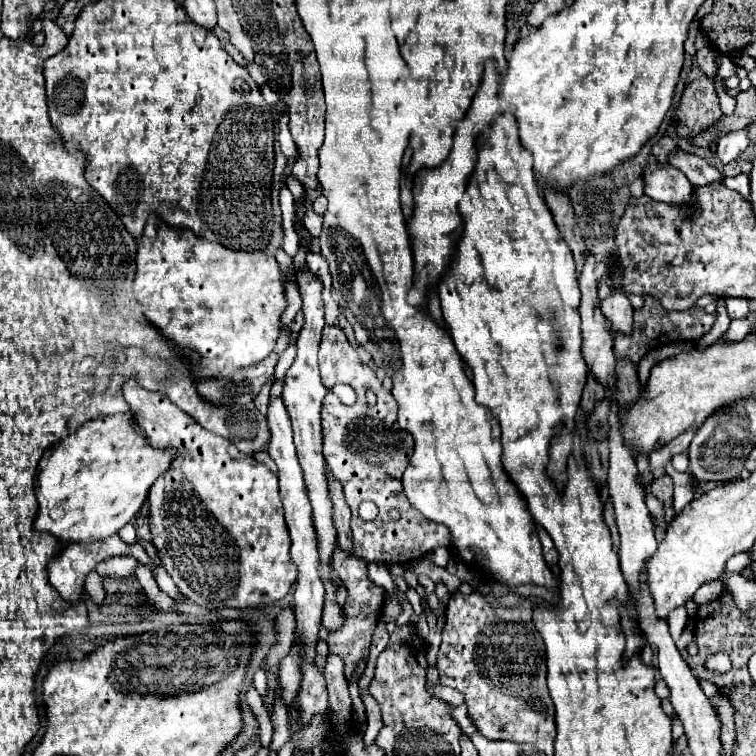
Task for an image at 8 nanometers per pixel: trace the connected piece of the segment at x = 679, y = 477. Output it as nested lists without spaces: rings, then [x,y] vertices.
[[[671,461],[665,466],[665,471],[669,475],[670,468],[670,477],[674,483],[674,510],[675,516],[677,516],[681,510],[692,500],[695,499],[695,487],[694,480],[692,475],[689,472],[678,472],[676,471]]]

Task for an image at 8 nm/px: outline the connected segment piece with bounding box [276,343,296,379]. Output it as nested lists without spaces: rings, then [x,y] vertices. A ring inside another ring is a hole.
[[[290,343],[288,349],[286,349],[286,351],[280,355],[280,359],[278,359],[278,365],[276,365],[276,379],[284,379],[284,373],[286,373],[288,367],[292,365],[294,355],[296,355],[296,347],[294,347],[294,343]]]

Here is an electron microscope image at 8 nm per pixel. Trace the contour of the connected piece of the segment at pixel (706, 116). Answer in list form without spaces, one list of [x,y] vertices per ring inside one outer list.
[[[700,75],[686,85],[676,107],[676,133],[678,137],[696,137],[702,123],[718,123],[724,113],[716,95],[716,79]]]

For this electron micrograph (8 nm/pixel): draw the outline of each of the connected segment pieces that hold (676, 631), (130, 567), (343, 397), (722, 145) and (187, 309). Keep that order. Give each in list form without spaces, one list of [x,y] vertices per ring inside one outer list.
[[[676,607],[676,611],[672,611],[672,615],[668,615],[666,623],[668,623],[670,635],[672,635],[674,641],[678,641],[678,637],[682,635],[682,631],[686,627],[686,621],[688,621],[688,615],[686,615],[684,607]]]
[[[112,557],[108,561],[102,561],[96,571],[100,575],[108,575],[108,577],[116,577],[116,579],[126,579],[134,573],[138,565],[138,559],[132,559],[132,557]]]
[[[338,383],[330,390],[337,395],[340,401],[345,405],[352,405],[356,401],[356,393],[351,386],[347,384]]]
[[[738,129],[738,131],[730,131],[724,137],[720,137],[718,141],[718,157],[722,163],[730,163],[734,161],[750,143],[748,137],[748,129]]]
[[[150,215],[136,253],[134,295],[148,321],[180,349],[196,349],[202,355],[200,365],[192,365],[196,379],[216,377],[224,371],[254,365],[266,359],[280,337],[280,315],[286,309],[282,273],[278,261],[264,251],[232,251],[220,243],[200,239],[192,231],[168,227],[160,215]]]

